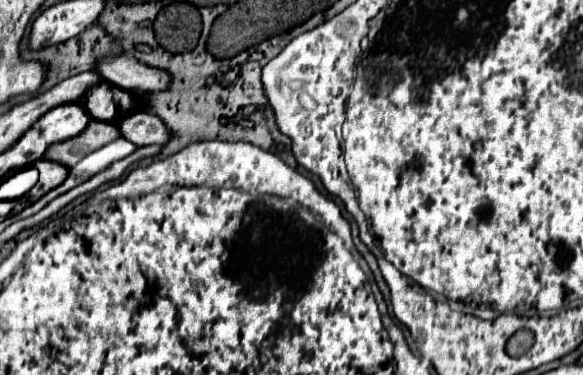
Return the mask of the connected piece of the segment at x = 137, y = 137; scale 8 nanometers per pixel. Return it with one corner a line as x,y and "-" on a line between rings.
132,113
116,121
116,127
124,139
142,147
142,145
160,145
166,143
162,121
150,113

